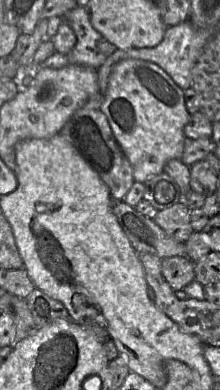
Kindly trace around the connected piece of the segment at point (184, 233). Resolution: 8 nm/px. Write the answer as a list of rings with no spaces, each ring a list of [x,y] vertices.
[[[177,203],[158,211],[154,221],[176,241],[186,242],[194,232],[189,213],[184,203]]]

